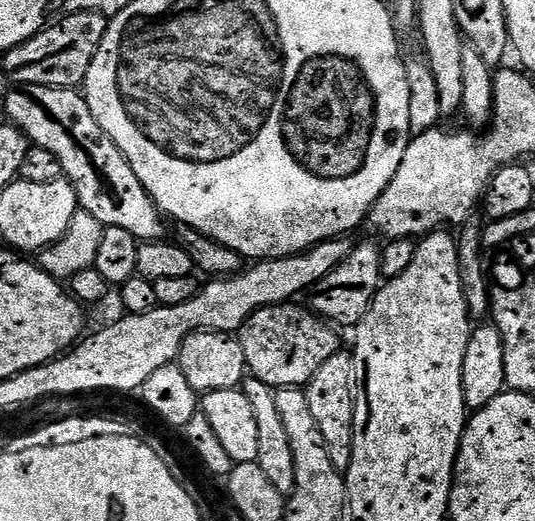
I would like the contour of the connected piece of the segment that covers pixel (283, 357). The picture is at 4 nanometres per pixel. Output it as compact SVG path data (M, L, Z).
M283 303L257 309L237 330L236 336L246 356L247 370L256 379L271 387L305 387L316 375L316 371L320 371L320 367L324 367L324 363L328 363L328 359L339 352L338 333L335 326L323 321L317 313L310 312L309 308L302 306L301 309L298 303Z

